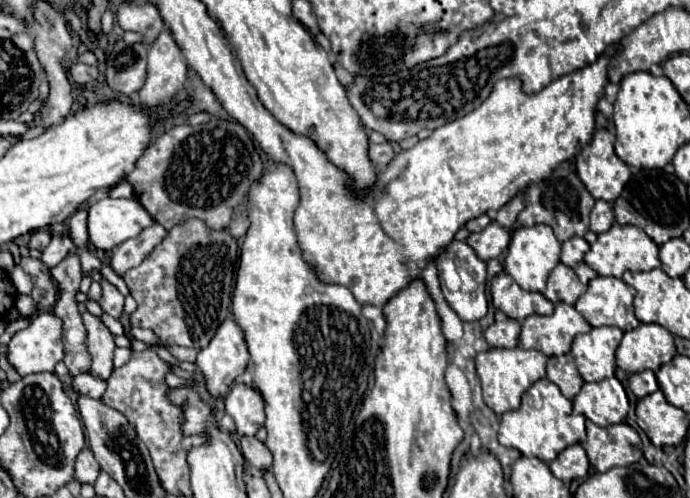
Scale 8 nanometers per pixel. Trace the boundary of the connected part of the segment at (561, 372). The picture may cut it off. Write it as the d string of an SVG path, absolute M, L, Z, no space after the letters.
M569 353L559 355L559 357L549 357L549 361L547 361L547 379L553 381L567 399L573 399L585 383L583 377L579 375L577 367L575 367L573 357Z

